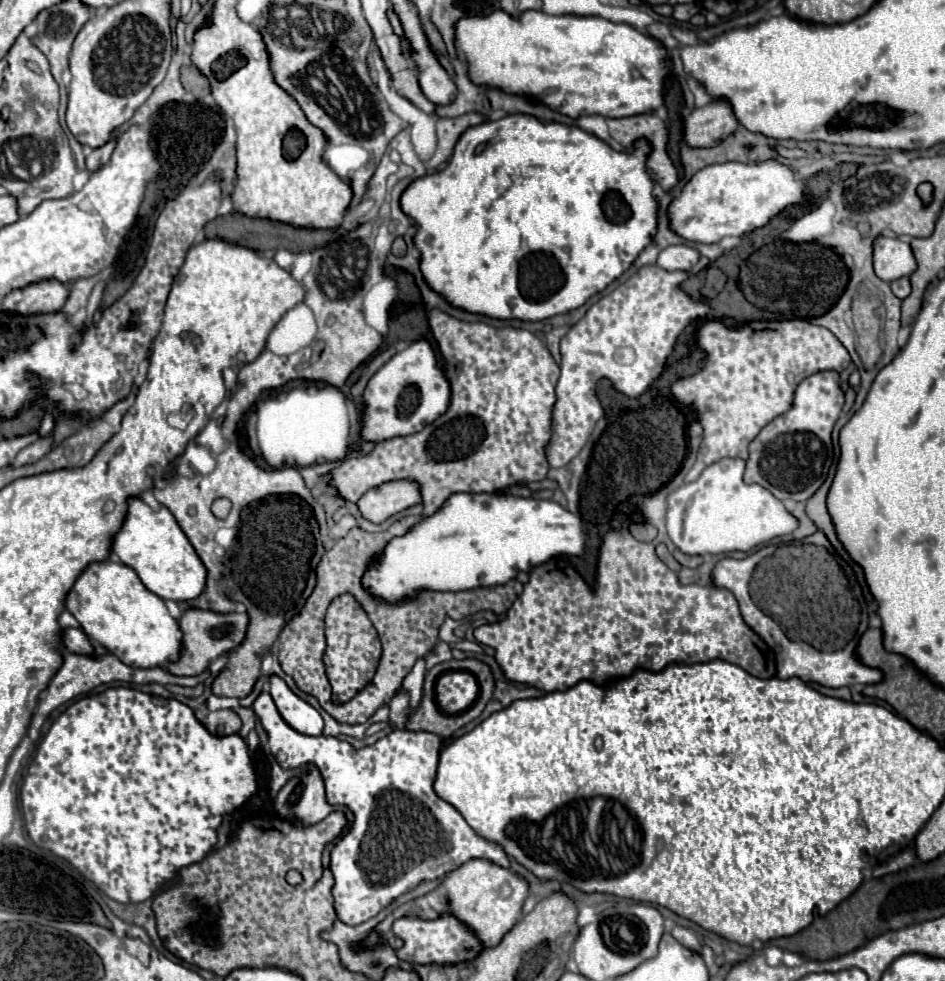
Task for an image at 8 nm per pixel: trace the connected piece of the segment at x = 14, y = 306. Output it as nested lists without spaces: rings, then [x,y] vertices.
[[[54,278],[32,282],[24,288],[12,290],[4,298],[2,310],[14,310],[18,314],[40,314],[42,310],[60,310],[68,300],[70,290],[70,282],[60,282]]]

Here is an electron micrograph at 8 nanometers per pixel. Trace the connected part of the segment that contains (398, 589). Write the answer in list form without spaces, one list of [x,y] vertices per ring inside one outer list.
[[[454,494],[446,500],[446,506],[442,506],[442,510],[438,510],[438,514],[428,516],[422,522],[418,522],[402,538],[390,540],[390,544],[384,550],[382,562],[376,562],[374,566],[370,566],[370,570],[366,570],[366,578],[362,582],[366,582],[366,590],[374,590],[374,594],[378,594],[378,598],[386,598],[386,602],[398,602],[398,598],[406,598],[406,594],[416,594],[418,590],[426,590],[426,588],[428,590],[472,590],[472,588],[480,588],[480,586],[506,584],[510,578],[516,578],[518,572],[530,572],[534,566],[540,566],[542,562],[546,562],[554,556],[560,556],[560,554],[580,556],[584,552],[584,548],[586,548],[586,534],[582,528],[582,518],[572,514],[570,510],[562,508],[554,500],[520,498],[520,496],[510,496],[510,494]]]

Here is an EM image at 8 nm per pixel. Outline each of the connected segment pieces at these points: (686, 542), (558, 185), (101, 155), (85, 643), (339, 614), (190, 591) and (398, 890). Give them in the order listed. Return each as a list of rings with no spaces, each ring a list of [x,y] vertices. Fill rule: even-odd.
[[[722,458],[714,464],[710,464],[698,480],[680,486],[670,494],[668,498],[668,516],[666,516],[666,528],[670,540],[690,556],[696,554],[726,554],[726,552],[750,552],[756,546],[776,538],[790,534],[798,528],[798,520],[792,512],[786,510],[786,506],[764,486],[760,484],[746,484],[742,480],[746,468],[746,460],[742,458]]]
[[[510,114],[500,120],[482,122],[468,128],[458,140],[448,166],[436,174],[426,174],[410,184],[410,190],[402,194],[402,210],[416,222],[418,232],[414,244],[420,250],[420,268],[426,282],[442,294],[456,308],[464,308],[474,314],[484,314],[498,320],[546,320],[556,314],[570,312],[582,306],[590,296],[602,292],[610,282],[622,276],[638,258],[638,254],[652,242],[658,228],[658,202],[654,198],[654,178],[648,174],[646,160],[652,152],[652,144],[640,138],[632,144],[632,152],[618,152],[598,136],[560,122],[542,122],[528,114]]]
[[[116,128],[114,132],[112,132],[112,136],[110,136],[110,140],[104,144],[104,146],[98,146],[98,148],[92,148],[90,150],[90,154],[86,156],[86,168],[90,170],[90,172],[94,172],[98,166],[102,166],[102,164],[106,164],[108,160],[110,160],[110,154],[112,154],[112,150],[114,150],[114,146],[116,146],[116,138],[120,136],[120,130]]]
[[[66,628],[64,630],[64,648],[74,652],[74,654],[94,656],[94,646],[90,644],[88,636],[82,630],[76,630],[76,628]]]
[[[342,594],[332,600],[324,623],[328,648],[324,652],[323,662],[326,664],[328,680],[332,684],[334,702],[346,702],[358,690],[362,690],[362,686],[366,686],[370,682],[370,678],[374,676],[378,658],[382,654],[380,638],[378,638],[378,632],[374,630],[372,622],[368,620],[366,612],[360,608],[360,604],[356,602],[356,598],[352,594]]]
[[[132,498],[128,502],[126,520],[114,538],[112,550],[120,556],[122,564],[134,568],[142,584],[162,600],[194,600],[206,588],[208,570],[168,508],[156,512],[140,498]]]
[[[262,692],[254,702],[254,714],[260,718],[268,734],[270,750],[280,762],[280,766],[294,768],[298,764],[314,762],[322,770],[328,802],[346,804],[346,808],[354,814],[354,822],[350,824],[346,836],[338,840],[330,852],[330,870],[334,874],[334,886],[332,886],[334,910],[338,920],[342,920],[344,924],[358,926],[370,920],[372,916],[388,908],[398,896],[416,888],[420,882],[436,880],[442,874],[462,866],[462,862],[468,862],[470,858],[486,858],[492,860],[494,864],[506,868],[510,866],[508,856],[500,844],[476,834],[454,806],[450,806],[448,802],[436,796],[432,788],[432,780],[434,780],[432,772],[436,772],[438,754],[440,754],[440,740],[436,734],[396,728],[384,738],[376,740],[374,744],[356,750],[346,740],[338,740],[334,736],[324,736],[324,734],[306,736],[296,732],[282,720],[274,700],[266,692]]]

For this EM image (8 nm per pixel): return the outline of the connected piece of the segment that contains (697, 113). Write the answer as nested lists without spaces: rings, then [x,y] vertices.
[[[714,98],[704,108],[694,108],[686,118],[684,140],[690,146],[716,146],[738,128],[738,118],[728,100]]]

